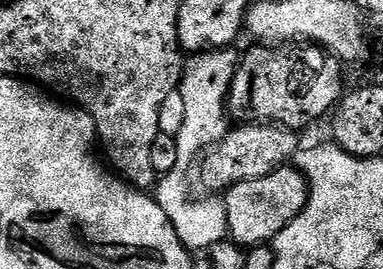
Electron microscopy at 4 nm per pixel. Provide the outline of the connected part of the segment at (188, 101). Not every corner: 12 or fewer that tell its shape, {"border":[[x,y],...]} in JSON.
{"border":[[230,47],[184,62],[179,163],[155,185],[190,251],[229,237],[224,200],[189,198],[185,172],[231,128]]}

